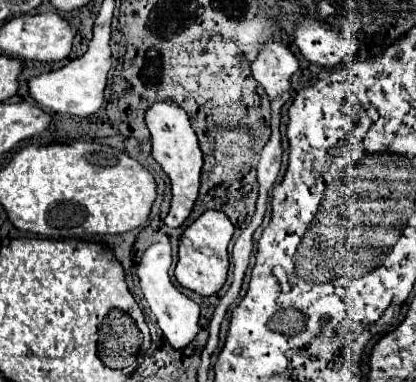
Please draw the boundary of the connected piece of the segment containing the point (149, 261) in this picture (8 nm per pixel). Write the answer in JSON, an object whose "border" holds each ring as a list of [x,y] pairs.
{"border":[[[158,241],[158,243],[152,243],[152,245],[144,251],[144,255],[142,255],[140,261],[138,261],[136,273],[138,273],[138,279],[140,279],[140,289],[142,289],[144,297],[146,297],[148,305],[150,305],[150,311],[152,311],[152,315],[156,317],[158,327],[162,329],[164,337],[168,339],[168,343],[170,343],[174,349],[182,349],[182,347],[186,347],[186,345],[196,337],[196,333],[198,333],[200,307],[172,285],[170,275],[168,275],[170,263],[172,263],[170,245]]]}

